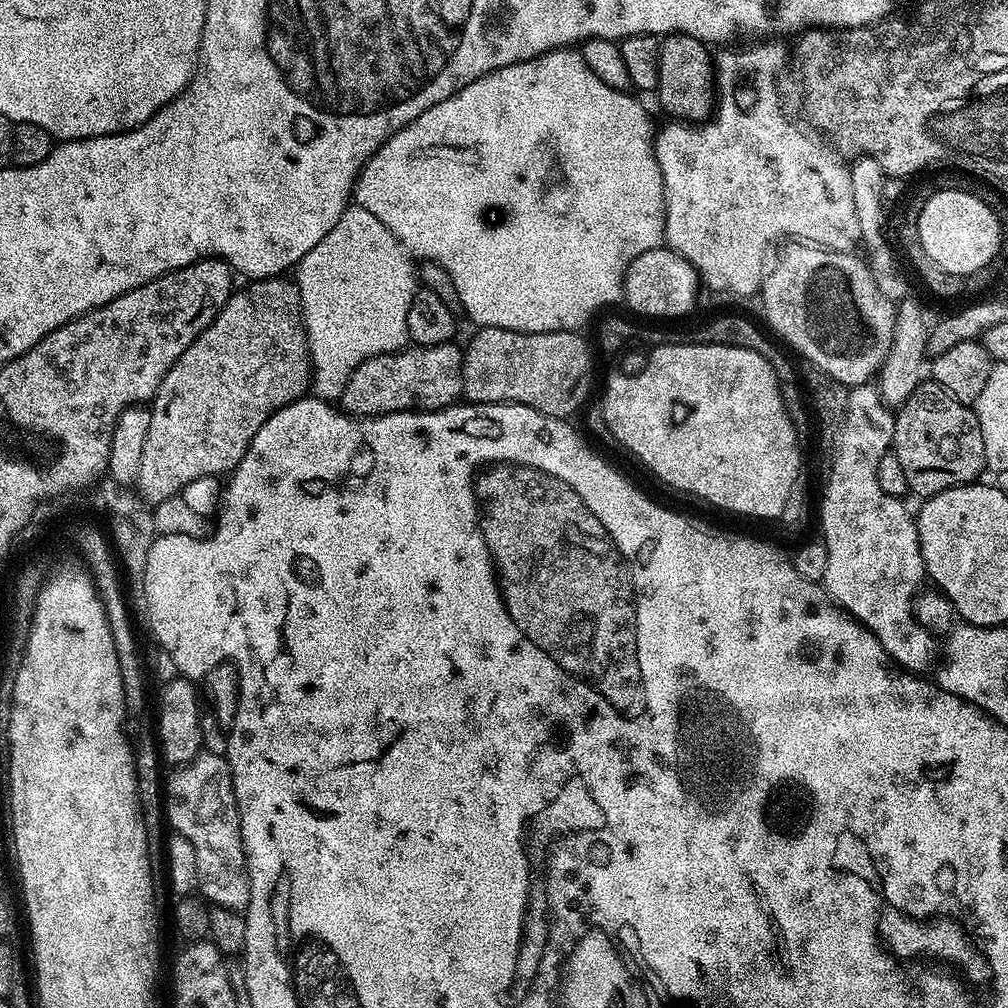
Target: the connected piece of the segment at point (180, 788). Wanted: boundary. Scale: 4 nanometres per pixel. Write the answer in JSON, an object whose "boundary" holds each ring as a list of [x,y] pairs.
{"boundary":[[[201,751],[188,764],[181,764],[168,780],[164,812],[172,823],[171,831],[194,846],[198,862],[199,895],[209,905],[243,913],[250,902],[248,863],[240,829],[240,815],[227,759],[216,752]]]}

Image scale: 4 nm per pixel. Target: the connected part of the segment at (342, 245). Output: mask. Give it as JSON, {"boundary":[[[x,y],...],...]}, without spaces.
{"boundary":[[[359,206],[345,208],[330,234],[326,234],[326,238],[322,238],[322,242],[318,242],[318,246],[296,265],[294,279],[300,291],[308,355],[312,358],[310,392],[318,399],[339,401],[348,387],[350,374],[354,374],[359,364],[387,352],[399,352],[409,343],[406,314],[410,314],[410,302],[418,287],[418,268],[402,242],[398,242],[370,210]]]}

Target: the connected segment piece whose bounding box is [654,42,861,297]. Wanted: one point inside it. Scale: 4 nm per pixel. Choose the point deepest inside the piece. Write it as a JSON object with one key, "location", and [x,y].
{"location":[748,176]}

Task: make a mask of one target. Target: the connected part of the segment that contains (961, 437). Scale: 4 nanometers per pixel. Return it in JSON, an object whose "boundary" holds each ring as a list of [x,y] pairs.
{"boundary":[[[925,382],[916,387],[914,394],[899,405],[895,413],[896,425],[892,448],[898,463],[906,473],[908,491],[914,497],[927,498],[942,490],[950,490],[954,486],[971,484],[977,479],[980,471],[985,471],[984,443],[982,442],[982,426],[978,422],[975,411],[969,405],[958,402],[958,398],[950,395],[944,387],[935,382]]]}

